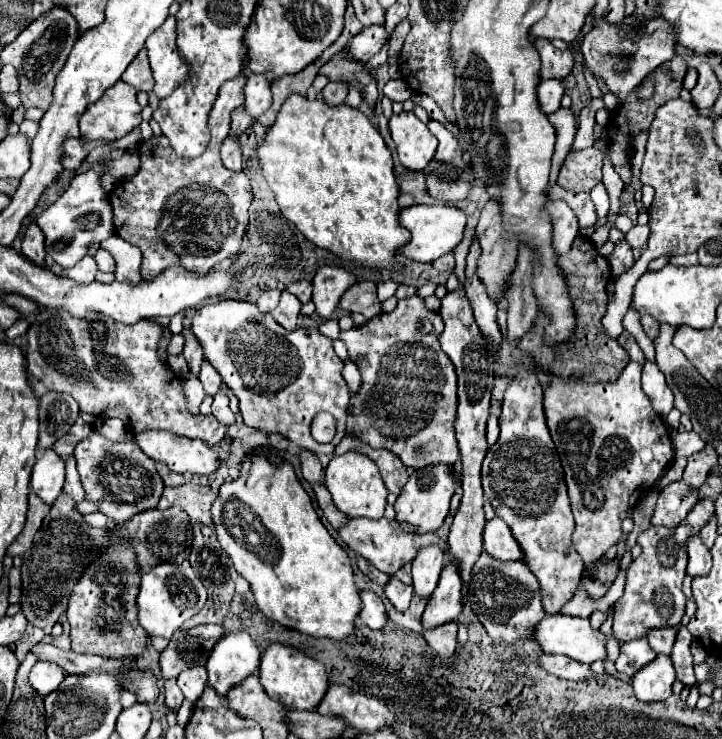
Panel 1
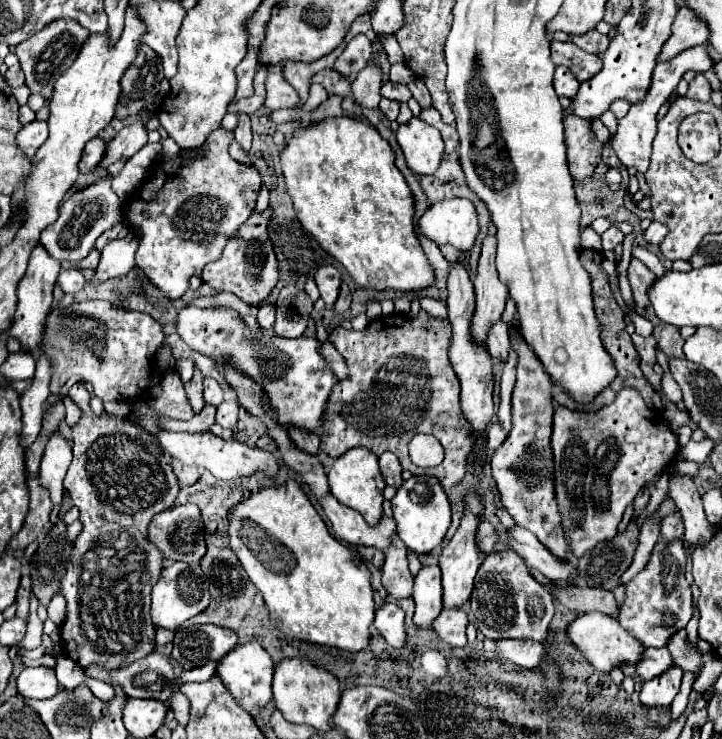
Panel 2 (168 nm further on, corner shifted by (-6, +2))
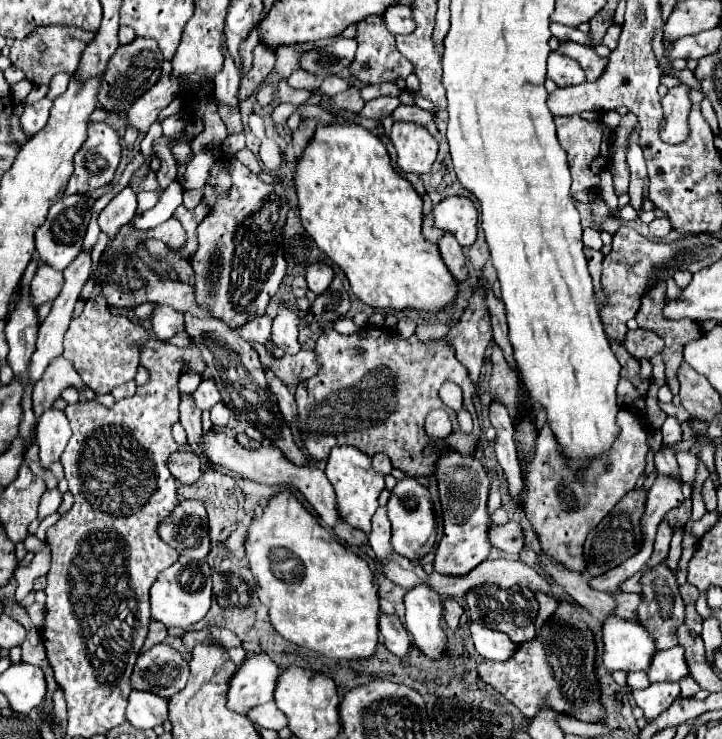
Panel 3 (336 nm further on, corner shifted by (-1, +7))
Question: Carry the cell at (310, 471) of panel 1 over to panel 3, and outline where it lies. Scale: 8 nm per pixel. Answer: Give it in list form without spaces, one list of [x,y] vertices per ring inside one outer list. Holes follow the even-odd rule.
[[[273,376],[269,388],[271,388],[271,392],[275,394],[275,398],[277,398],[277,402],[279,402],[279,410],[281,410],[281,414],[283,414],[283,418],[285,418],[287,422],[291,422],[291,420],[295,418],[295,414],[297,414],[297,404],[295,404],[293,392],[291,392],[277,376]]]

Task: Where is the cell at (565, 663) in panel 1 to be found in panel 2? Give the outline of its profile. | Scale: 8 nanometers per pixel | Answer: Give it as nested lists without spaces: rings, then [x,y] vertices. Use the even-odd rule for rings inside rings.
[[[498,641],[498,651],[504,659],[520,665],[520,667],[540,667],[544,663],[544,645],[536,641]]]

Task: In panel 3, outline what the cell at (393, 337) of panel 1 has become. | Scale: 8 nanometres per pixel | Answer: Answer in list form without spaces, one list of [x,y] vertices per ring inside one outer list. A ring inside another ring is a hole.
[[[365,326],[361,328],[357,334],[351,336],[343,336],[339,332],[335,332],[333,328],[323,328],[321,336],[317,338],[315,344],[315,356],[317,356],[317,364],[319,370],[313,378],[301,382],[295,390],[295,402],[297,402],[297,426],[303,432],[303,446],[307,448],[307,454],[313,460],[327,460],[329,452],[335,446],[355,446],[361,452],[365,452],[367,456],[373,456],[377,452],[383,452],[391,458],[395,468],[401,468],[407,476],[427,476],[433,472],[433,464],[437,460],[437,452],[433,454],[423,454],[423,446],[429,444],[429,436],[423,430],[423,418],[427,416],[427,412],[443,408],[445,412],[449,412],[449,418],[453,422],[453,434],[447,438],[451,448],[463,452],[463,454],[473,454],[473,444],[475,440],[479,440],[479,420],[475,414],[475,406],[473,406],[473,390],[475,384],[469,380],[465,366],[461,366],[461,362],[453,356],[453,348],[449,348],[449,344],[441,338],[441,340],[433,340],[433,342],[419,342],[415,336],[409,340],[399,338],[395,332],[387,330],[387,328],[375,328],[375,326]],[[443,382],[455,382],[463,388],[463,408],[473,416],[473,432],[463,432],[459,428],[457,422],[457,412],[447,408],[437,392],[441,388]]]

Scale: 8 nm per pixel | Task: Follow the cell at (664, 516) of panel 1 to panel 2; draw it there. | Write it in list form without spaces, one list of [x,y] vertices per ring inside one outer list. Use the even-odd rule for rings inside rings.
[[[678,511],[668,513],[662,519],[662,523],[660,523],[660,535],[666,537],[666,539],[682,537],[684,535],[684,529],[682,529],[682,513],[678,513]]]

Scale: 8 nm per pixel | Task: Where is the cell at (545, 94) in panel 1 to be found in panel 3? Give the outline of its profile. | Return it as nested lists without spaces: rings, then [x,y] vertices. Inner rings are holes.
[[[551,52],[547,60],[547,78],[551,78],[557,86],[573,86],[585,82],[585,72],[577,60]]]

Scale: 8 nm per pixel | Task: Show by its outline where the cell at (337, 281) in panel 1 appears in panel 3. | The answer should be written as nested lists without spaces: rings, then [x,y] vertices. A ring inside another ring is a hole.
[[[315,262],[315,264],[311,264],[311,266],[307,268],[305,278],[307,278],[307,288],[309,288],[311,292],[323,294],[323,292],[329,288],[331,280],[333,280],[333,270],[331,270],[331,266],[327,266],[325,262]]]

